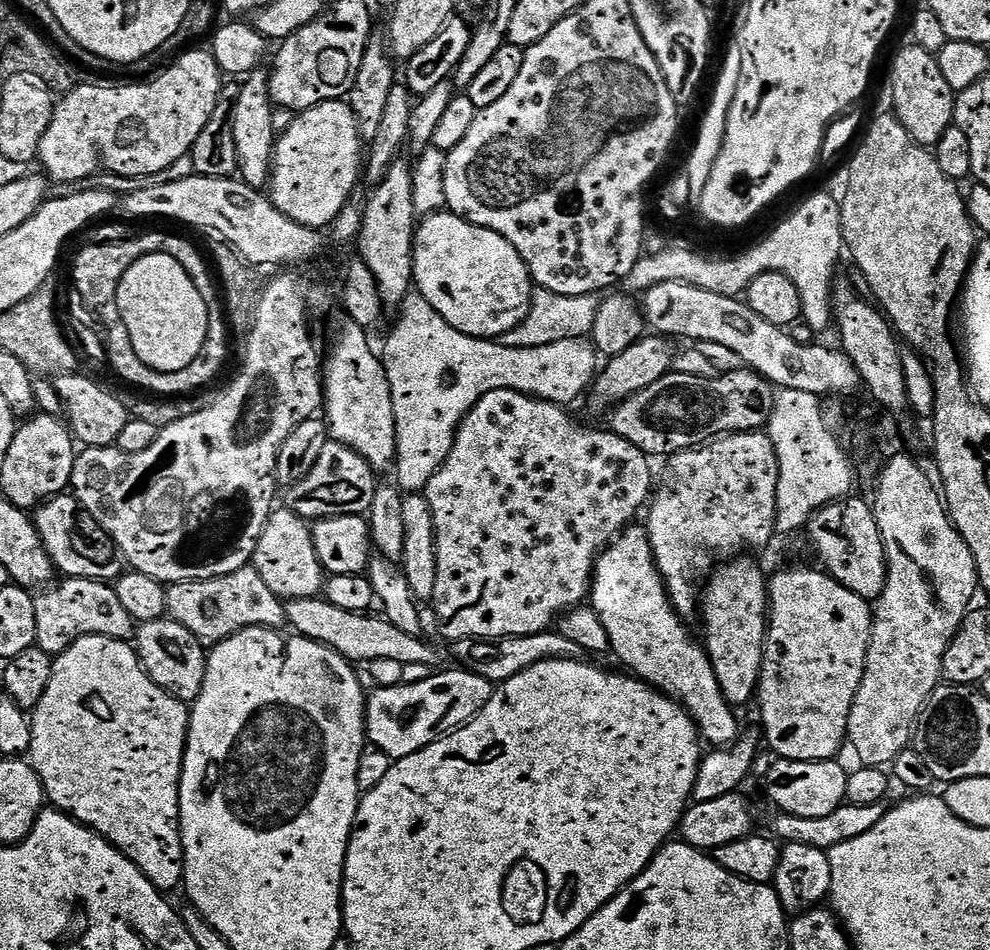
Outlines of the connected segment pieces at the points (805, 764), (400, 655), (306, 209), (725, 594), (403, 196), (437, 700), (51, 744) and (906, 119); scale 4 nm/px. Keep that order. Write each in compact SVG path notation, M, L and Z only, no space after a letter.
M839 759L831 760L781 760L768 772L768 796L777 804L780 812L788 812L798 818L823 818L826 814L834 814L838 806L847 801L846 782L849 769L840 765Z
M320 596L289 600L286 604L286 624L295 635L304 636L307 640L313 640L319 644L325 644L330 650L342 654L350 661L365 660L365 662L371 662L390 658L403 665L422 663L433 670L439 669L443 665L440 663L444 660L444 652L440 648L435 648L435 643L420 636L405 634L403 630L398 630L398 626L394 626L390 621L379 615L376 615L377 617L372 615L342 610L342 606L334 606L328 599Z
M327 100L318 106L308 108L306 111L299 113L296 121L290 126L290 130L279 133L276 141L276 147L272 153L272 178L270 181L270 199L272 205L278 210L282 210L282 214L286 214L294 222L298 222L307 228L314 228L317 230L324 230L324 227L335 225L337 218L340 217L340 212L353 199L352 191L356 188L356 183L362 180L362 148L360 152L360 144L362 145L362 137L356 119L354 118L354 110L344 100Z
M744 554L729 559L724 565L721 563L707 577L702 588L702 640L714 666L714 674L718 674L718 686L733 706L748 704L751 700L753 703L757 695L760 668L764 664L764 641L768 634L768 580L748 556L751 555Z
M398 158L390 166L386 178L371 189L372 197L368 206L362 210L360 223L359 255L365 264L371 268L377 284L380 286L380 295L385 305L403 305L405 296L409 295L413 287L412 279L412 245L416 238L418 217L414 210L414 182L412 181L413 165Z
M465 670L465 672L437 671L424 681L413 684L398 683L389 688L373 687L366 696L366 740L380 752L389 756L389 761L395 762L430 746L435 740L454 732L463 724L468 724L490 702L494 685L491 680L482 678L476 672Z
M84 636L55 657L50 686L46 686L46 694L42 694L42 702L38 702L30 719L32 741L26 756L42 782L47 803L106 838L122 854L126 854L126 858L130 858L130 862L134 862L134 866L138 866L138 870L142 870L146 878L150 878L158 891L165 894L172 894L175 888L177 891L184 878L184 847L180 837L180 775L184 769L184 750L188 747L189 705L176 696L171 696L150 679L140 665L140 657L136 655L135 647L131 643L105 636Z
M915 46L907 47L892 60L892 73L888 76L888 84L892 87L890 108L914 142L935 146L938 138L942 138L942 134L953 127L957 93L946 82L933 53Z

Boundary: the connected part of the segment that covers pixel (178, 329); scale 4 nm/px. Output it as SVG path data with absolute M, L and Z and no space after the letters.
M171 252L146 254L138 258L134 266L126 270L126 274L122 274L122 282L116 295L116 308L130 334L130 342L134 342L138 358L142 358L146 366L159 372L177 372L186 370L186 366L190 366L190 362L200 356L208 337L208 301L202 298L188 271L174 259Z

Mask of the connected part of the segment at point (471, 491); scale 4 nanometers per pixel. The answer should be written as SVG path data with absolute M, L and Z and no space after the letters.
M494 390L490 394L482 397L471 410L466 414L466 418L461 422L460 428L456 432L456 441L452 443L450 454L446 458L444 465L434 474L434 478L430 478L426 489L426 497L429 502L430 510L433 512L433 524L436 531L436 560L437 560L437 582L434 584L434 592L431 598L431 607L435 609L437 614L437 622L439 624L439 635L448 639L448 642L457 640L500 640L504 636L525 636L526 634L538 634L539 632L549 631L557 623L559 617L569 612L571 608L579 608L589 599L592 590L592 573L596 570L596 559L600 553L608 547L610 541L632 520L642 509L649 503L650 497L654 492L652 486L652 468L650 465L650 457L642 450L638 450L638 446L634 446L634 442L626 442L626 438L622 438L616 432L605 430L599 432L596 428L583 428L580 424L575 424L570 417L567 416L565 409L558 404L551 404L549 400L538 400L535 396L527 396L521 392L514 390Z

